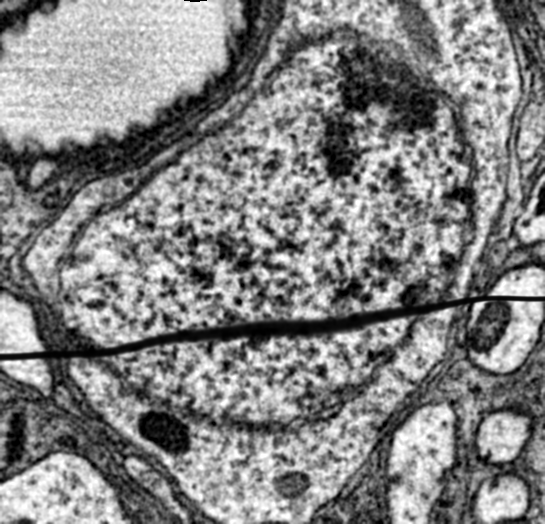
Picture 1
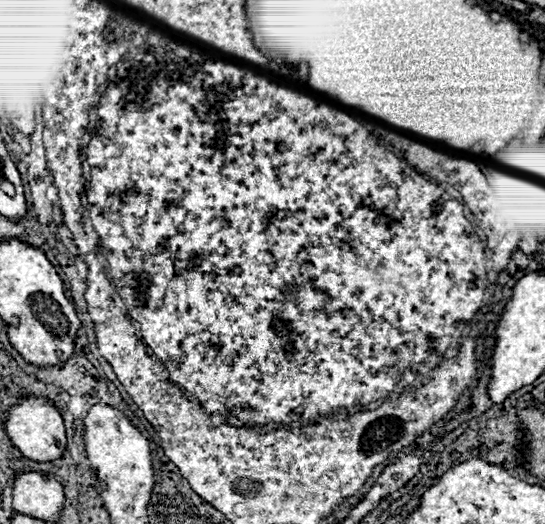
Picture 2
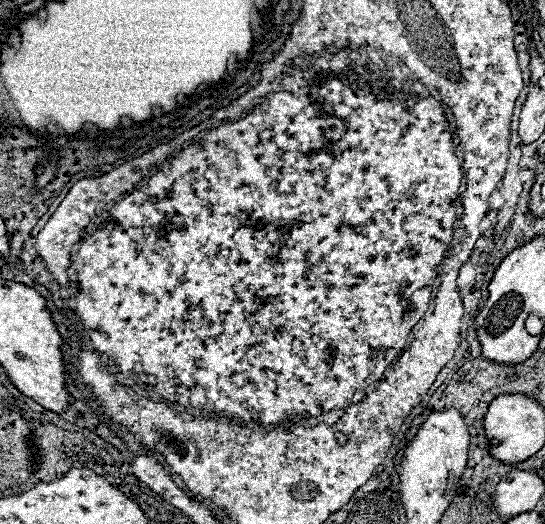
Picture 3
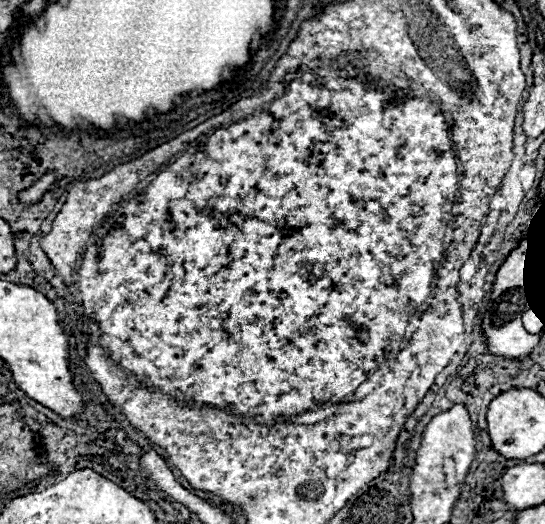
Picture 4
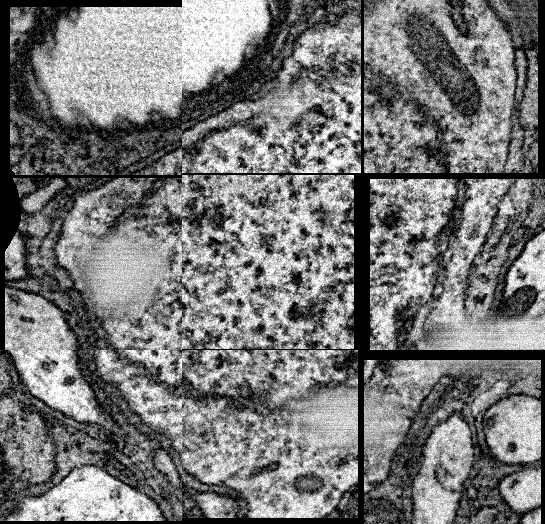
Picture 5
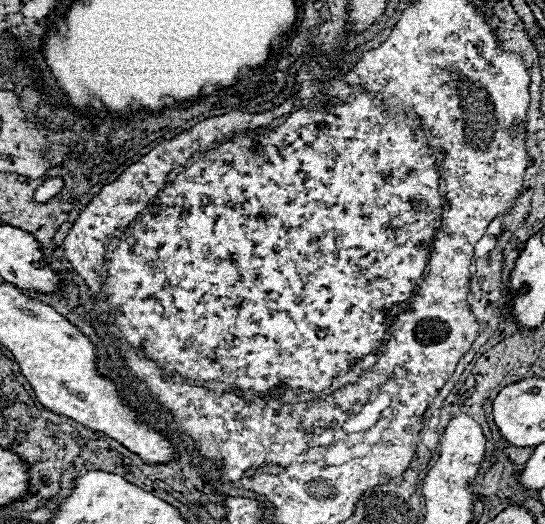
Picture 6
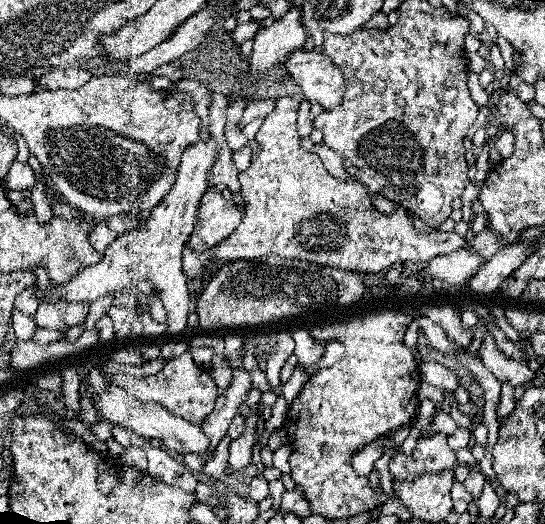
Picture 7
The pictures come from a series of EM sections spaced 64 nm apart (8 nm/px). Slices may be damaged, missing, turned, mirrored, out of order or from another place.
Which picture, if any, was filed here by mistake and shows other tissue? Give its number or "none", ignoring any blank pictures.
7

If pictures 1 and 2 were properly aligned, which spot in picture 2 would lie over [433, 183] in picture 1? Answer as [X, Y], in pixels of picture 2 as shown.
[118, 161]

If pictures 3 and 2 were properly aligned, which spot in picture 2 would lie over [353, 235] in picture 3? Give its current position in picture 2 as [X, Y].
[197, 221]

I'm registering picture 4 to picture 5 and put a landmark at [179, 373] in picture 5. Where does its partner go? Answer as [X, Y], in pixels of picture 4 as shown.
[180, 377]

